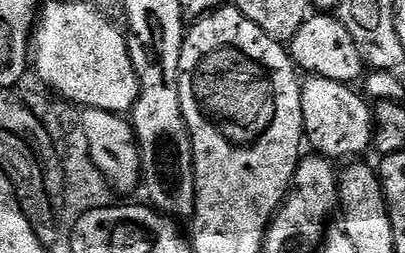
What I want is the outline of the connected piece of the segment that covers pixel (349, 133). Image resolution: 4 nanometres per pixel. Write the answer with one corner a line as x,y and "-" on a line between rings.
318,75
306,78
301,85
301,108
308,146
310,143
317,150
314,152
333,161
345,159
348,155
364,156
361,154
374,146
373,112
370,104
353,90
348,83
331,81

